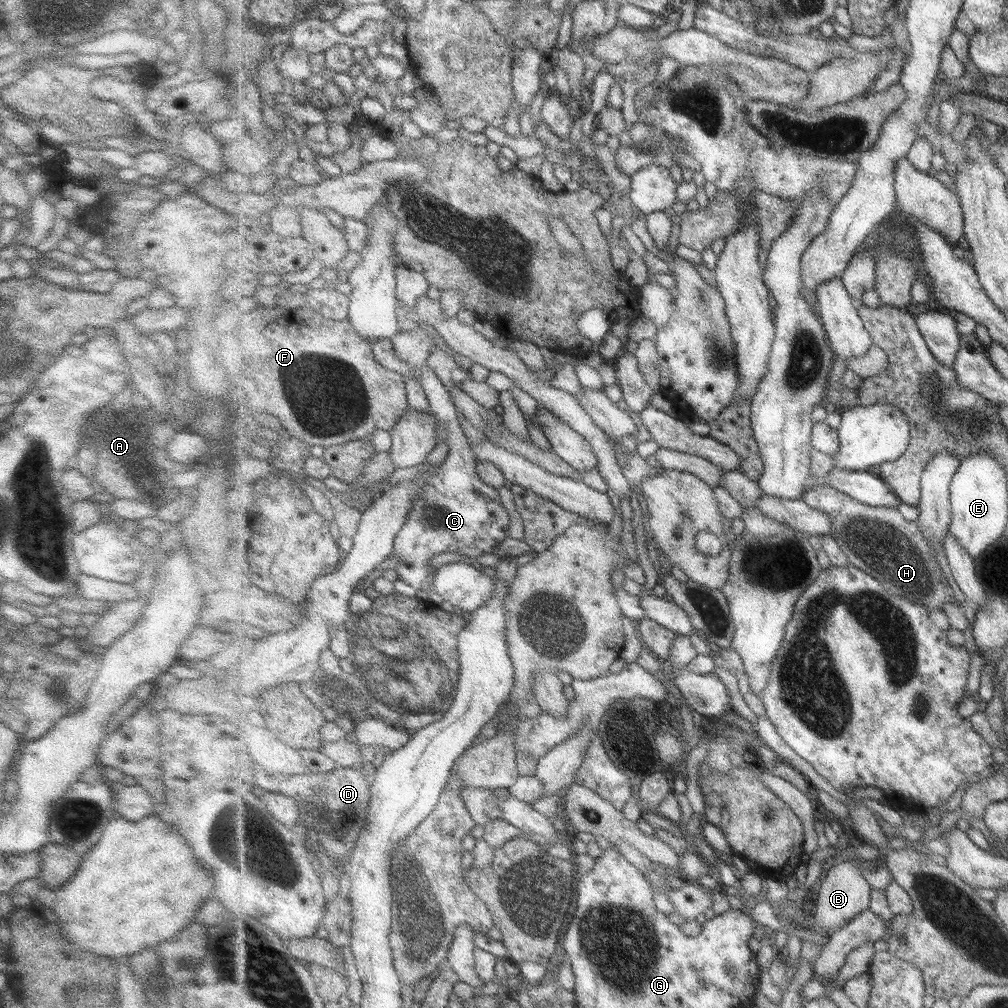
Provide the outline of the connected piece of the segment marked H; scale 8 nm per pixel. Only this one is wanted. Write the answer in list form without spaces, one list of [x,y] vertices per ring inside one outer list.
[[[817,484],[810,488],[806,501],[811,508],[824,512],[832,520],[832,535],[838,539],[850,564],[876,577],[889,592],[933,611],[946,604],[957,603],[934,555],[932,544],[916,520],[905,520],[897,508],[875,508],[862,504],[829,485]]]

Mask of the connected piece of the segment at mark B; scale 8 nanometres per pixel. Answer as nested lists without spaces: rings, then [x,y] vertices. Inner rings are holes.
[[[857,861],[836,863],[828,874],[820,881],[816,893],[816,910],[813,915],[815,928],[833,934],[843,928],[848,921],[870,908],[872,900],[872,884],[869,884],[863,873],[864,867]]]

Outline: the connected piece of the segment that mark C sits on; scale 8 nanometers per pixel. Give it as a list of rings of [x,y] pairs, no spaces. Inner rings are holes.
[[[427,365],[421,367],[419,382],[428,399],[430,412],[446,432],[449,453],[439,464],[436,475],[424,488],[420,499],[414,500],[406,524],[397,535],[394,554],[402,561],[396,570],[399,579],[416,590],[429,591],[436,573],[436,569],[429,565],[432,556],[439,552],[457,552],[467,557],[491,552],[507,538],[509,514],[501,504],[497,489],[481,480],[477,470],[479,460],[459,424],[458,408],[450,389],[443,386]]]

